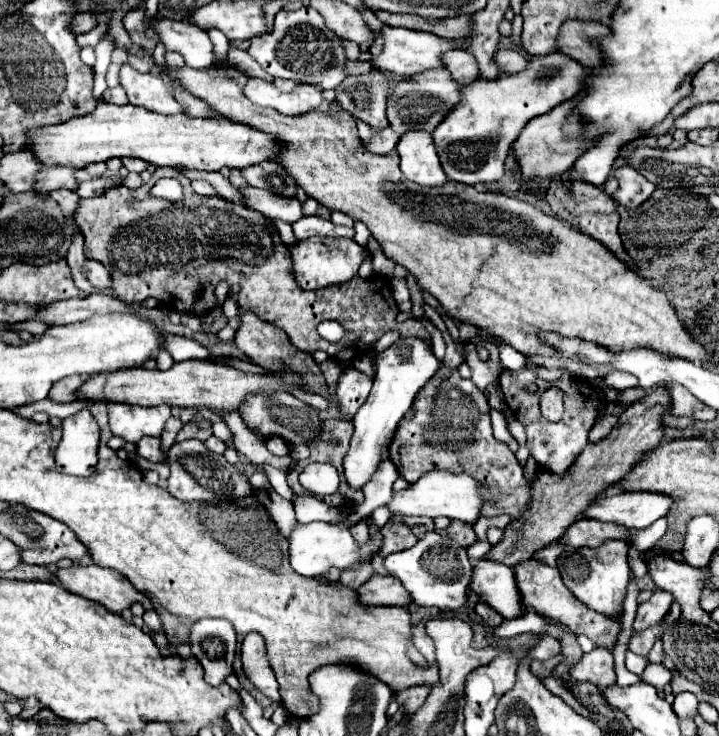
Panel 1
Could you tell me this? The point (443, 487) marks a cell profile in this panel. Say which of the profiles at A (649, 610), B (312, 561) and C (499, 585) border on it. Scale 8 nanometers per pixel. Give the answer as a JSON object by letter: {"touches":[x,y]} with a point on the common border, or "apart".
{"A":"apart","B":{"touches":[389,509]},"C":"apart"}

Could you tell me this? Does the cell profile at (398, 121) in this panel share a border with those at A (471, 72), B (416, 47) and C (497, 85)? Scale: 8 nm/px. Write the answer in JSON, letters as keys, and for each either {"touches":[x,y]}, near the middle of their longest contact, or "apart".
{"A":{"touches":[452,76]},"B":{"touches":[421,71]},"C":{"touches":[449,110]}}

